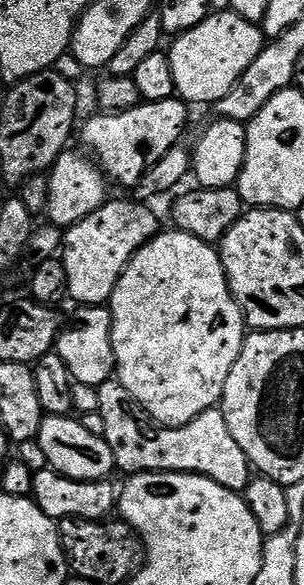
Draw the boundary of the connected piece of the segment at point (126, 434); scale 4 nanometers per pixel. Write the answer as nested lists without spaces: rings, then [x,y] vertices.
[[[119,381],[104,383],[102,387],[96,388],[95,395],[95,409],[103,417],[103,435],[107,445],[111,445],[118,472],[125,471],[124,474],[130,476],[144,471],[182,471],[188,475],[202,475],[238,493],[244,493],[249,488],[251,464],[243,449],[239,449],[239,441],[231,437],[231,429],[227,429],[225,415],[220,409],[204,411],[202,415],[195,417],[195,421],[182,427],[162,427],[142,411],[141,404],[135,401],[135,397],[131,397],[131,393],[127,393],[127,389]]]

